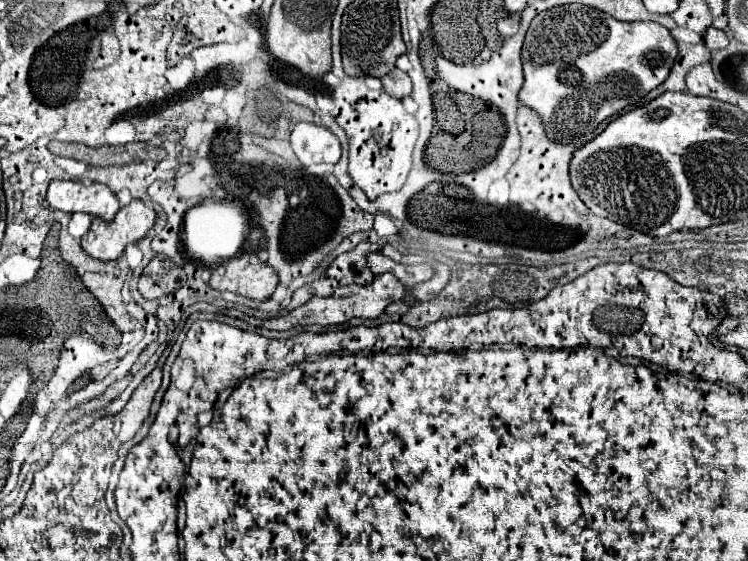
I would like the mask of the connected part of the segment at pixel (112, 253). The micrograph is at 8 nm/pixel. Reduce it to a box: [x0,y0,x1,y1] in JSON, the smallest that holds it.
[81,200,155,260]

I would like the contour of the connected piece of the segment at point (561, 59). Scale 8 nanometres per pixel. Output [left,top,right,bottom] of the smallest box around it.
[519,4,677,142]

